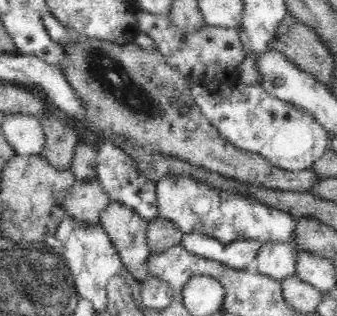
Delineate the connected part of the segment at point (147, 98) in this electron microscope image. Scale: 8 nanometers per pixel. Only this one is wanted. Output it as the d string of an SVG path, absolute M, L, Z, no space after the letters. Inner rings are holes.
M74 33L72 36L73 41L62 47L66 59L60 65L66 75L66 80L70 82L72 90L77 93L84 106L84 121L91 126L95 126L105 133L113 133L117 137L123 137L129 143L137 143L140 147L146 147L156 153L179 157L182 161L202 166L208 171L224 177L266 189L310 192L320 180L319 175L311 168L297 172L280 169L259 154L247 152L230 144L226 138L220 135L219 129L216 129L206 119L196 104L196 100L191 94L188 79L176 69L172 69L171 65L164 61L158 49L143 49L132 40L120 45L108 40L88 39Z

